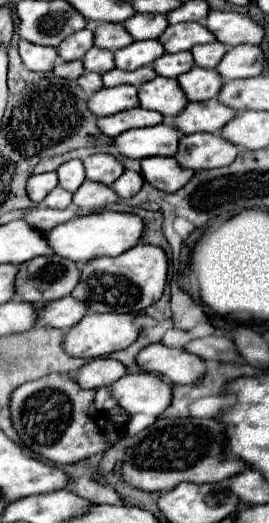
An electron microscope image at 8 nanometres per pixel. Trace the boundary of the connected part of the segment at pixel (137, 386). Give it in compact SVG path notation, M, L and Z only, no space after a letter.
M132 373L110 385L114 399L126 413L146 413L160 417L172 403L170 381L154 373Z

